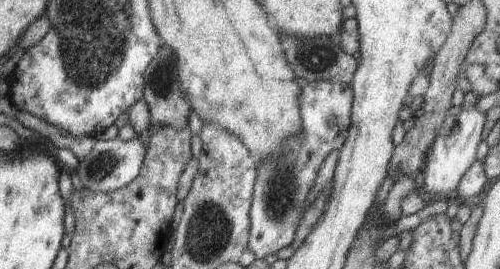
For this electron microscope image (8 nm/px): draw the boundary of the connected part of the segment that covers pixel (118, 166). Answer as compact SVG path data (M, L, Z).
M139 136L127 141L121 140L119 137L112 140L99 140L94 145L91 153L84 160L80 161L78 175L81 183L93 193L95 191L109 193L123 189L140 174L146 153L146 140Z

